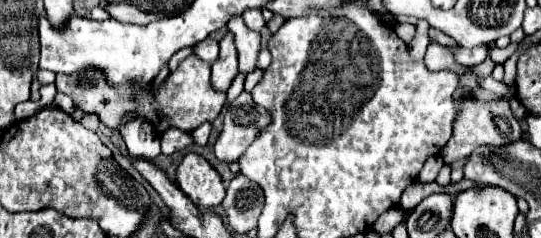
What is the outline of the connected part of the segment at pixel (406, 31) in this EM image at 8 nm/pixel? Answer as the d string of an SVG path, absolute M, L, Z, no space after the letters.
M397 23L394 27L395 33L407 44L412 41L415 36L416 26L408 23Z

